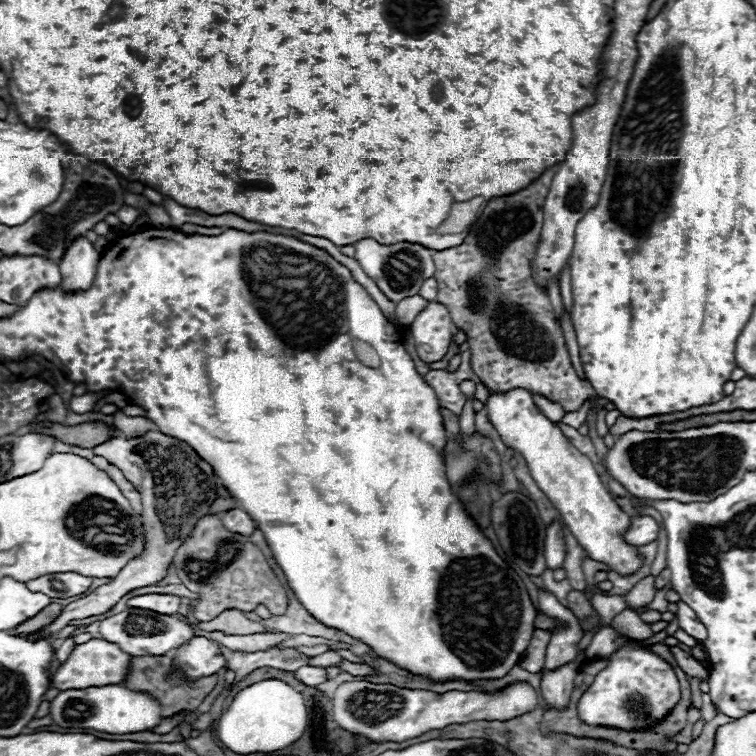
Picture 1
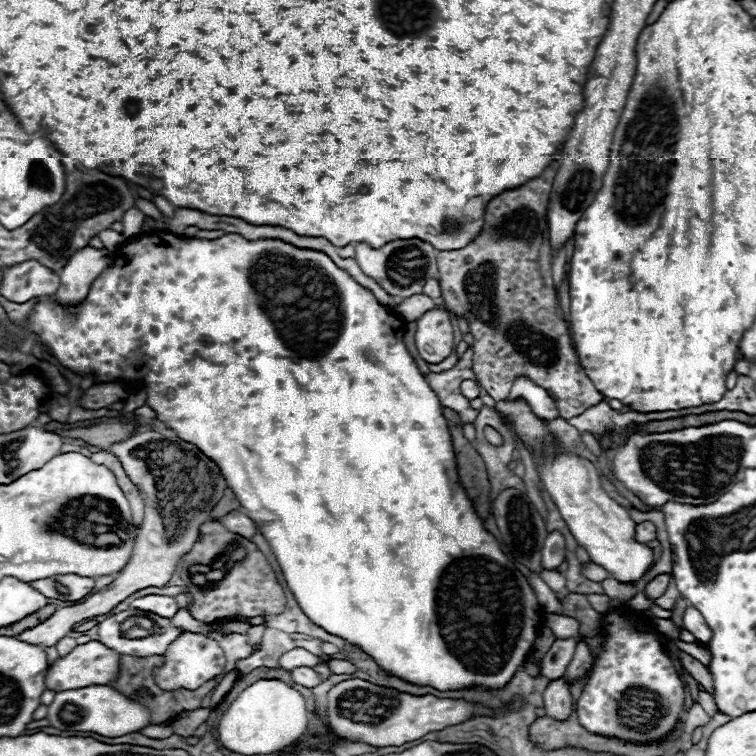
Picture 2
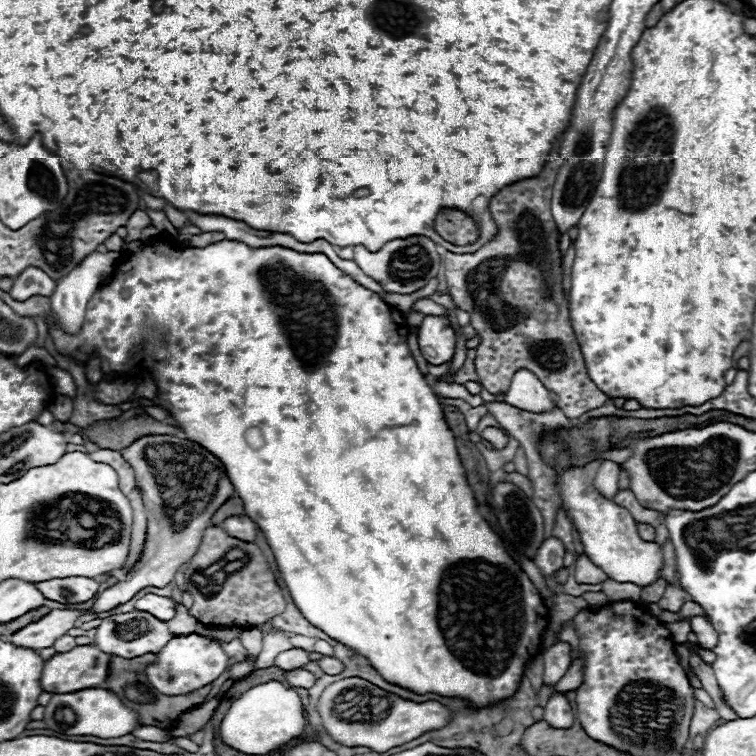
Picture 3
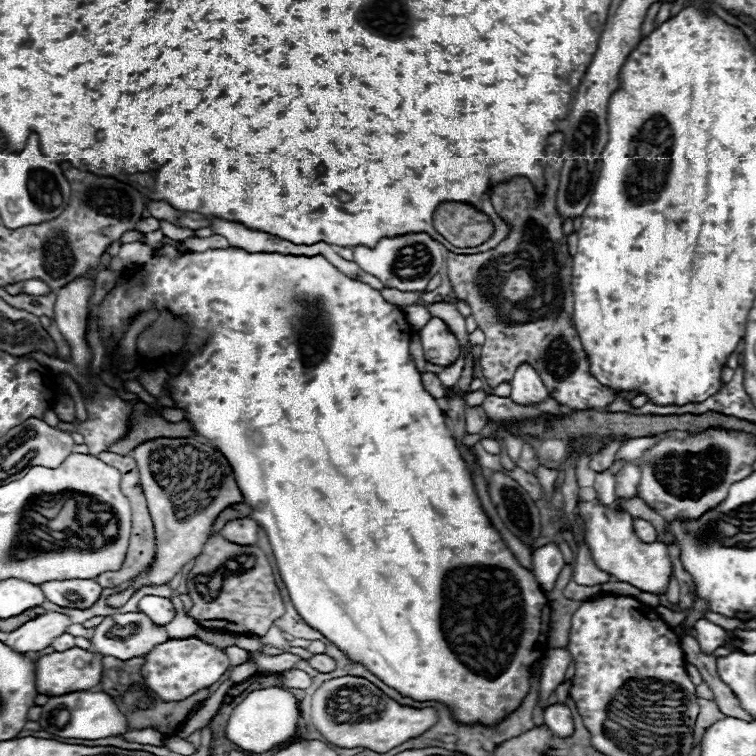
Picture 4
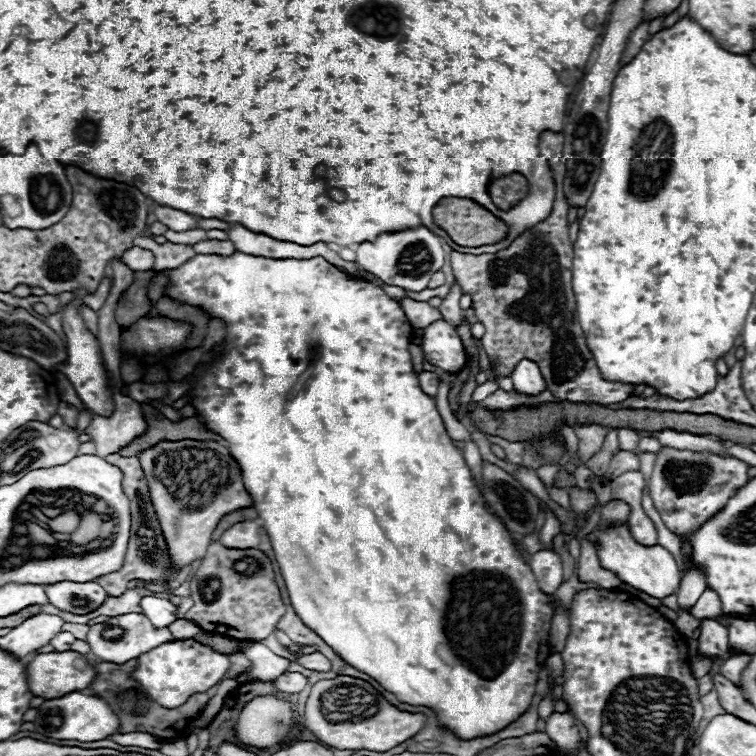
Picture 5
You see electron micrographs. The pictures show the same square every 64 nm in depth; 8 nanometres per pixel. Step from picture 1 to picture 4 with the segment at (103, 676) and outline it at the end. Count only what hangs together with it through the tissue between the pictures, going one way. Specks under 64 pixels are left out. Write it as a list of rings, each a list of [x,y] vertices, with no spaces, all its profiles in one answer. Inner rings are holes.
[[[82,648],[40,656],[36,660],[36,690],[46,696],[88,690],[100,682],[100,662],[100,654]]]

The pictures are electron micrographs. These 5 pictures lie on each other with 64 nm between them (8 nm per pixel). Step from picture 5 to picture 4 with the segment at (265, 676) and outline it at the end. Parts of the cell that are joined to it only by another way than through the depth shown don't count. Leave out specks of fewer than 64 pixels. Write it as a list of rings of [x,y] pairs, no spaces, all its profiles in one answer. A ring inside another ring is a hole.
[[[262,650],[254,654],[256,672],[258,674],[282,674],[284,670],[290,670],[300,658],[294,654],[282,654],[282,656],[268,656]]]

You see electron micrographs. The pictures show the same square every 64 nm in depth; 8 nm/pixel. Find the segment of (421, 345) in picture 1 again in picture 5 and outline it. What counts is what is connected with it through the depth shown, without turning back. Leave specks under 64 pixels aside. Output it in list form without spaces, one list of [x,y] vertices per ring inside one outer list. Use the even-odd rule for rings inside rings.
[[[436,320],[424,328],[422,338],[424,358],[450,374],[460,374],[468,362],[464,344],[456,328],[446,320]]]

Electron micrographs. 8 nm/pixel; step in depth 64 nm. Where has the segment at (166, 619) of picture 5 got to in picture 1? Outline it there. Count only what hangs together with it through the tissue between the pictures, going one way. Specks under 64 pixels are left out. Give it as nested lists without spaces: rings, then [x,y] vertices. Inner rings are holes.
[[[144,594],[128,600],[128,606],[144,606],[144,610],[156,610],[158,614],[176,614],[180,598],[172,594]]]

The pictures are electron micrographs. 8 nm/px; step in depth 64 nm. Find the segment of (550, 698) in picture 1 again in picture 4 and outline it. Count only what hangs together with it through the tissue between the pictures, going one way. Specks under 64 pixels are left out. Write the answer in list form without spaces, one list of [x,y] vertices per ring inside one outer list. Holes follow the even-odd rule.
[[[552,704],[546,712],[544,712],[544,722],[546,726],[552,730],[552,734],[560,736],[560,738],[568,738],[574,734],[574,720],[572,720],[572,712],[570,708],[562,706],[562,704]]]

